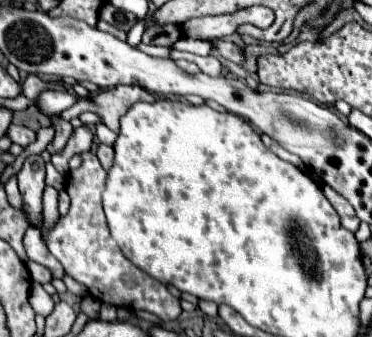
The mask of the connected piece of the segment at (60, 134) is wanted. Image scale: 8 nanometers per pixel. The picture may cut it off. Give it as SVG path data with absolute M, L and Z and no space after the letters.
M59 116L50 117L50 120L55 127L55 135L53 141L47 145L47 151L57 153L65 147L65 143L67 143L67 139L73 133L74 128L70 122L60 119Z

